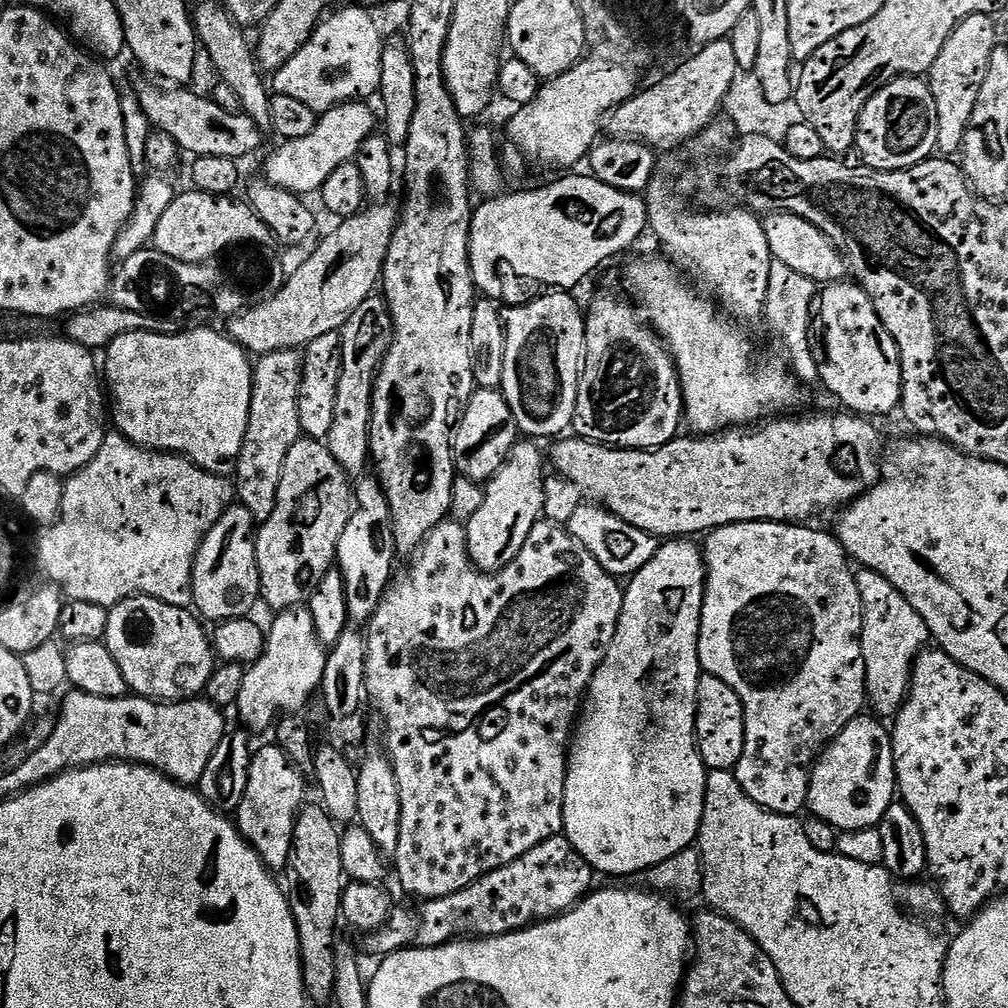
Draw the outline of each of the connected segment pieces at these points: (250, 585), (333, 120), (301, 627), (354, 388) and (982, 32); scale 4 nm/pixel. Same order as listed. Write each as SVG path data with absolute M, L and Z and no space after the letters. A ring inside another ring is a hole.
M233 506L226 509L222 518L218 518L218 522L206 534L192 571L192 604L205 621L242 620L258 604L260 575L256 557L257 531L250 510Z
M349 102L331 108L317 119L314 130L310 130L306 138L283 141L279 145L281 148L277 152L270 153L268 161L264 164L263 175L268 183L297 194L319 193L326 178L330 178L330 174L334 174L338 166L353 163L360 153L364 140L377 131L377 113L375 116L364 104L367 103Z
M307 607L292 608L289 612L279 613L276 621L266 632L264 653L253 664L247 665L242 690L238 693L234 712L240 715L240 720L249 733L264 732L273 727L281 717L288 713L303 713L307 704L311 702L320 690L322 673L326 671L328 649L318 638L318 630L314 630L314 618L310 618Z
M383 295L368 297L340 329L340 357L342 370L338 378L338 395L334 402L334 423L326 441L334 462L342 466L349 477L365 475L370 464L370 430L372 429L372 391L376 385L376 373L384 361L388 347L392 345L392 315L388 312L388 302Z
M970 14L961 20L954 34L946 38L942 54L938 54L934 66L926 73L928 88L934 94L934 106L938 106L936 146L941 157L955 157L963 149L966 130L970 126L970 114L974 114L978 93L982 90L982 81L990 66L990 54L994 54L998 46L996 24L992 19L989 14Z

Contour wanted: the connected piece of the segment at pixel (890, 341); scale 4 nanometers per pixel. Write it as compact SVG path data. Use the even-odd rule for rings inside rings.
M837 282L823 285L818 292L818 324L819 320L820 340L824 343L824 358L822 354L822 359L819 361L819 383L821 385L825 384L848 407L845 409L849 413L859 414L865 418L877 418L876 416L884 416L887 412L897 411L900 408L900 399L902 398L902 362L898 354L898 346L894 342L894 338L890 338L890 330L886 330L886 326L882 326L882 318L878 318L878 314L874 310L874 306L870 302L866 290L862 290L859 284L855 282Z

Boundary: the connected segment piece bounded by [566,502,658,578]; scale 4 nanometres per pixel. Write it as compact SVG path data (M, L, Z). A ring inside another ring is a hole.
M582 502L566 527L573 538L582 542L582 546L586 546L586 550L598 558L598 566L617 578L631 578L635 572L642 570L642 566L654 558L658 547L657 537L638 530L638 526L630 526L630 522L622 522L622 518L607 512L595 502Z

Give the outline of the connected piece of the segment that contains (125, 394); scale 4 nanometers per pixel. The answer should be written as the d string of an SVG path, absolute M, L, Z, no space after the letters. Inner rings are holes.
M196 327L198 328L193 332L177 331L175 336L158 334L157 332L135 332L134 334L122 334L122 338L114 338L114 342L106 349L108 357L102 360L102 376L106 381L107 395L110 397L110 420L111 423L112 420L116 423L115 431L119 435L125 436L131 444L136 444L139 448L151 448L153 452L171 452L174 456L183 456L185 460L198 465L202 470L228 478L236 471L236 459L242 450L242 442L246 438L246 426L250 418L254 364L244 347L233 342L223 331L211 332L211 327Z

